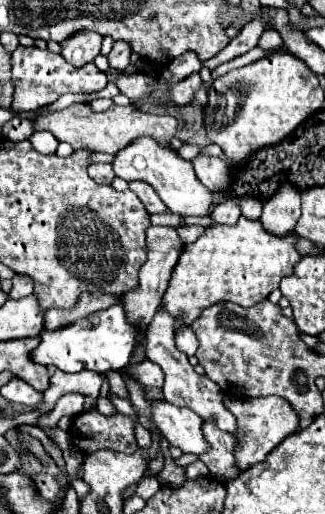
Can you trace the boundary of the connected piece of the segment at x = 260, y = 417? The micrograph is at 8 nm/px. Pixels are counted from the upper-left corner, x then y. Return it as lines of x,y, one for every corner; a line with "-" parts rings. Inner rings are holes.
225,396
225,406
235,414
237,426
239,426
239,446
235,450
235,460
241,470
247,470
249,466
261,462
267,458
267,454
289,434
297,432
299,428
299,416
295,410
283,398
265,396
265,398
243,398
243,396

